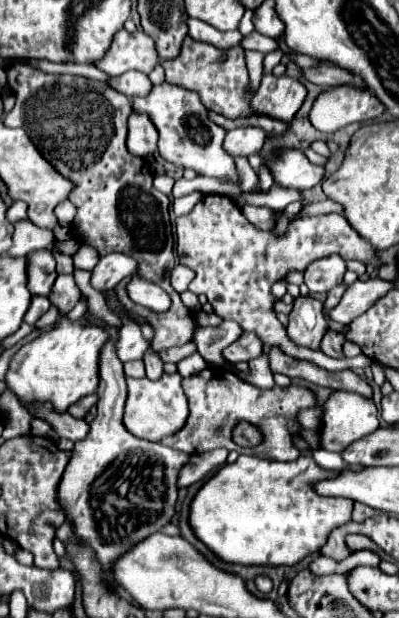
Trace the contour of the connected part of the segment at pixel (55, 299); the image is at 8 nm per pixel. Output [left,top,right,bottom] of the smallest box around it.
[49,275,81,311]

